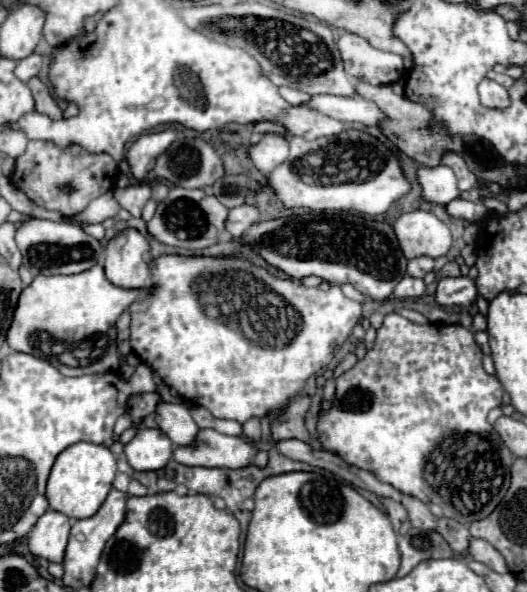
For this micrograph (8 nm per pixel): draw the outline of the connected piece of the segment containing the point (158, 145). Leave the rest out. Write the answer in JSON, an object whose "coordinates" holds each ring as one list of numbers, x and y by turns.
{"coordinates":[[164,130,156,134,142,134,126,152,126,160,130,166,130,172,136,180,142,180,148,176,148,172,154,168,156,158,178,138,174,130]]}

